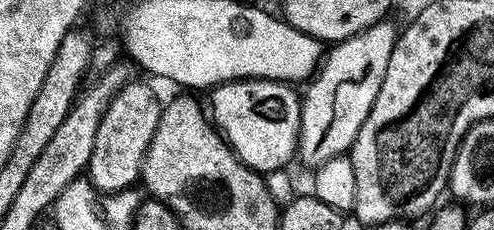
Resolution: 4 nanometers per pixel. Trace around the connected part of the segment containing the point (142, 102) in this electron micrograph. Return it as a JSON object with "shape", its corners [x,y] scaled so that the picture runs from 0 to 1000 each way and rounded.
{"shape":[[[275,361],[253,365],[227,430],[190,600],[190,652],[178,691],[174,765],[204,843],[243,835],[249,817],[269,813],[283,783],[291,674],[324,526],[326,439],[316,439],[304,370]]]}

